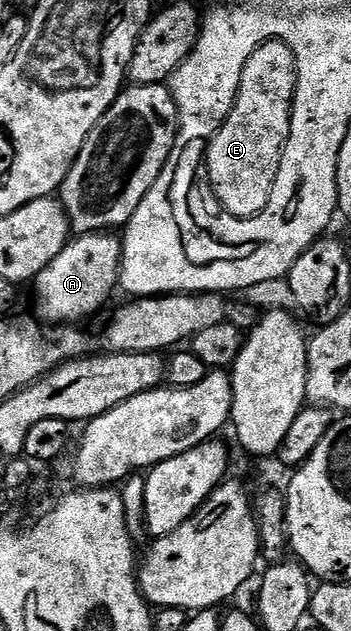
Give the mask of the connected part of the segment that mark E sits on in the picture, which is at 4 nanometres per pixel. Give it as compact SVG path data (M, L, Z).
M278 39L262 43L245 63L233 111L207 143L205 167L224 212L249 219L267 207L291 131L291 105L298 84L298 63L291 47Z

